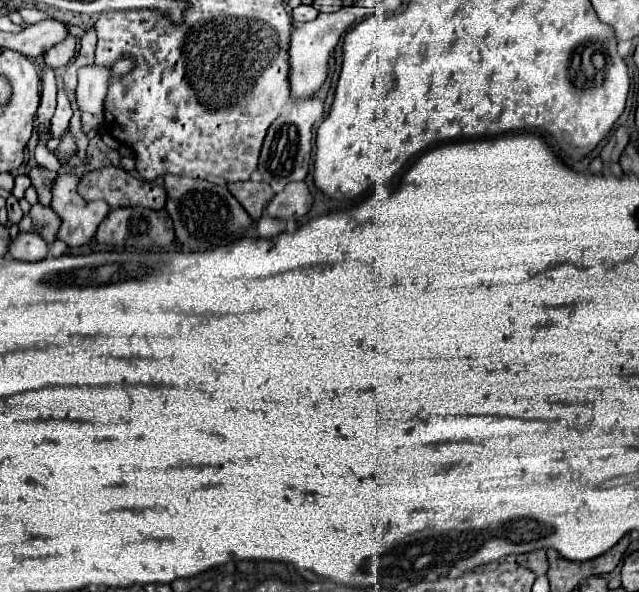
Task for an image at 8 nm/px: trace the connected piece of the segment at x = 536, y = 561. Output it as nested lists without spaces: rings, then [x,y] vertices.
[[[544,549],[542,551],[532,551],[530,555],[518,555],[516,561],[536,575],[544,575],[548,571],[548,559],[546,559]]]

